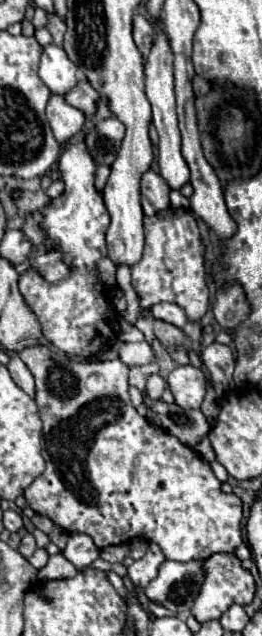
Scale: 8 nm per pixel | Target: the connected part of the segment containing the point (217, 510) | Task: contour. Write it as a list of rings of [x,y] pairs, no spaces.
[[[28,347],[18,355],[34,375],[34,401],[44,423],[42,455],[46,469],[24,493],[38,515],[50,517],[66,533],[90,535],[98,549],[134,537],[154,541],[172,561],[204,561],[212,553],[234,551],[242,543],[242,501],[234,493],[222,493],[210,463],[194,449],[136,413],[128,395],[128,365],[120,359],[82,363],[50,353],[46,347]]]

